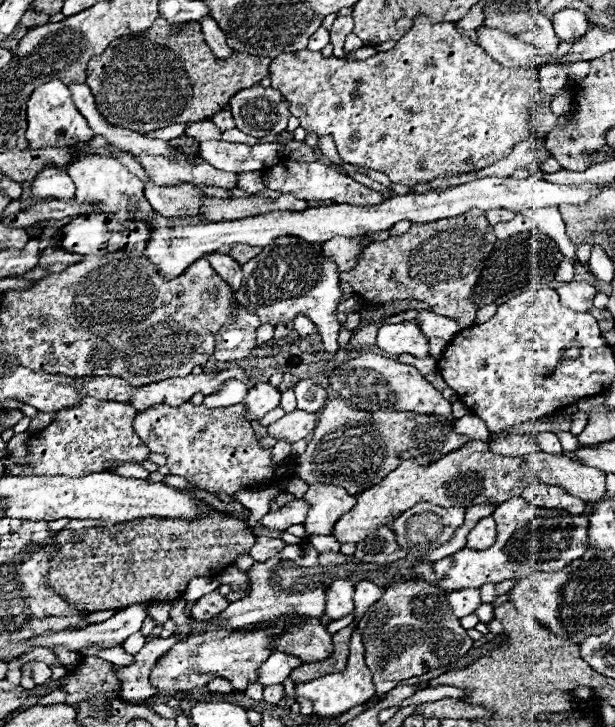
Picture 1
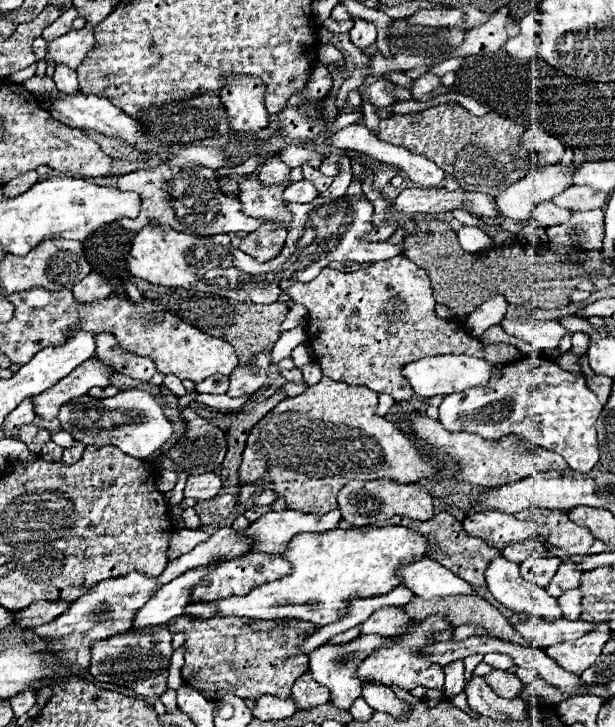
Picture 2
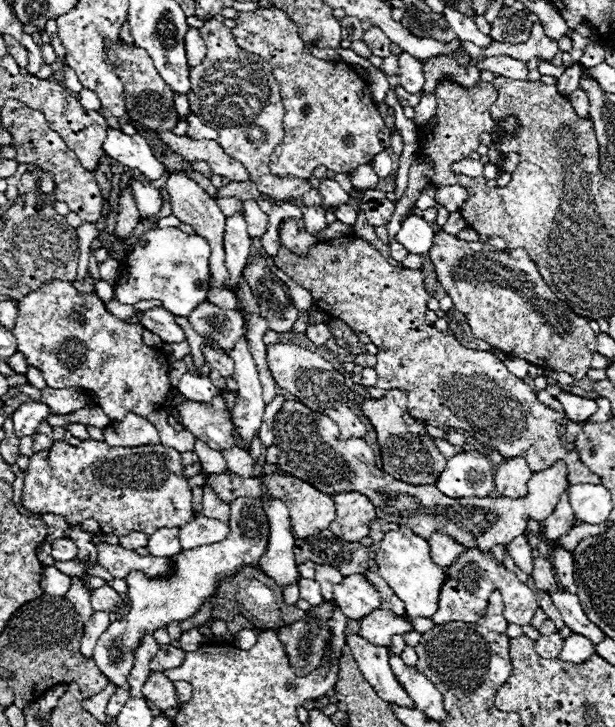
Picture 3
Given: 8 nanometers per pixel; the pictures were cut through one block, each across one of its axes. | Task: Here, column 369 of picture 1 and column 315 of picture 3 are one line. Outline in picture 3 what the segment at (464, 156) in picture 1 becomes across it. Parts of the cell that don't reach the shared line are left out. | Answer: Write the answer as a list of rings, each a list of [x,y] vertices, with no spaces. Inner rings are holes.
[[[256,8],[254,12],[240,12],[234,22],[236,22],[236,28],[232,28],[232,34],[236,42],[240,44],[240,48],[246,48],[262,56],[262,60],[266,60],[272,66],[274,76],[282,88],[282,100],[286,108],[284,138],[274,150],[274,156],[270,162],[270,168],[276,176],[290,174],[290,176],[308,178],[314,172],[314,168],[320,164],[324,164],[328,170],[336,174],[350,174],[360,164],[370,164],[370,160],[384,150],[378,138],[380,130],[384,128],[384,120],[372,100],[368,84],[354,72],[352,66],[344,62],[334,64],[334,62],[324,62],[314,58],[310,50],[306,48],[304,40],[298,36],[292,20],[280,8],[270,8],[270,10]]]

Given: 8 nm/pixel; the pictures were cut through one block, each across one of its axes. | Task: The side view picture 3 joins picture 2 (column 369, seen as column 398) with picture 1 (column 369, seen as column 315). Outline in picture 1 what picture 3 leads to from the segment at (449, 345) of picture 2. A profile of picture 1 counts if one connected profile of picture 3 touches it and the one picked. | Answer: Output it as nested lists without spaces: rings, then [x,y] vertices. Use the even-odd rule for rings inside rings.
[[[464,212],[462,216],[452,216],[446,220],[434,220],[426,224],[412,224],[412,228],[402,236],[390,236],[384,242],[372,242],[356,268],[342,272],[342,282],[348,282],[356,294],[360,294],[368,304],[386,304],[390,300],[420,300],[432,306],[436,314],[454,318],[462,328],[474,324],[476,304],[472,302],[472,290],[486,266],[486,258],[494,248],[496,236],[494,228],[486,220],[484,212]]]

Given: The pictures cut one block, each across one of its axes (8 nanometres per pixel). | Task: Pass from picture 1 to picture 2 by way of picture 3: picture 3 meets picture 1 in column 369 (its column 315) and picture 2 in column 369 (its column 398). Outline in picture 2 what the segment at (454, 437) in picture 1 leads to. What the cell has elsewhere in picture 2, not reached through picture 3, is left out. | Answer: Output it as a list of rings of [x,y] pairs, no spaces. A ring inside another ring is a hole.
[[[362,480],[348,482],[338,492],[338,508],[342,512],[342,520],[352,526],[370,526],[376,522],[384,522],[392,516],[406,516],[412,520],[430,520],[432,512],[432,496],[420,484],[396,484],[394,480]]]

